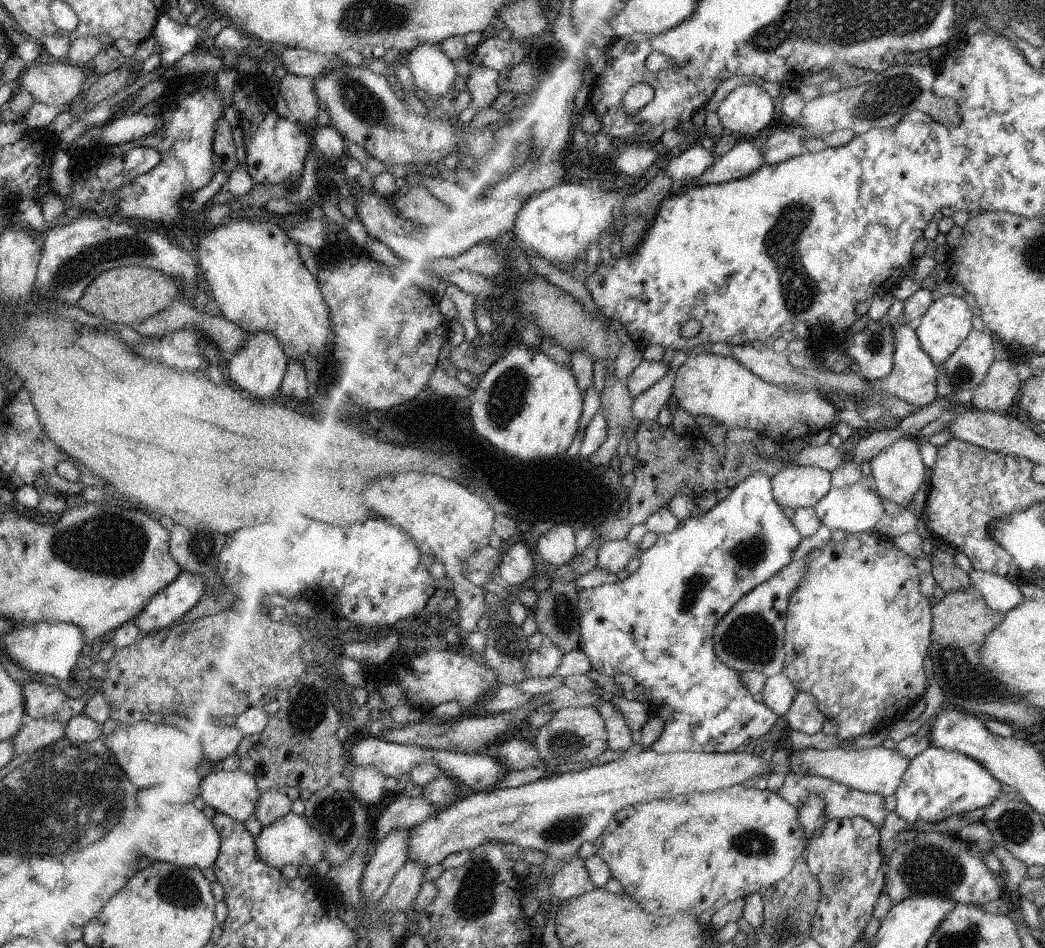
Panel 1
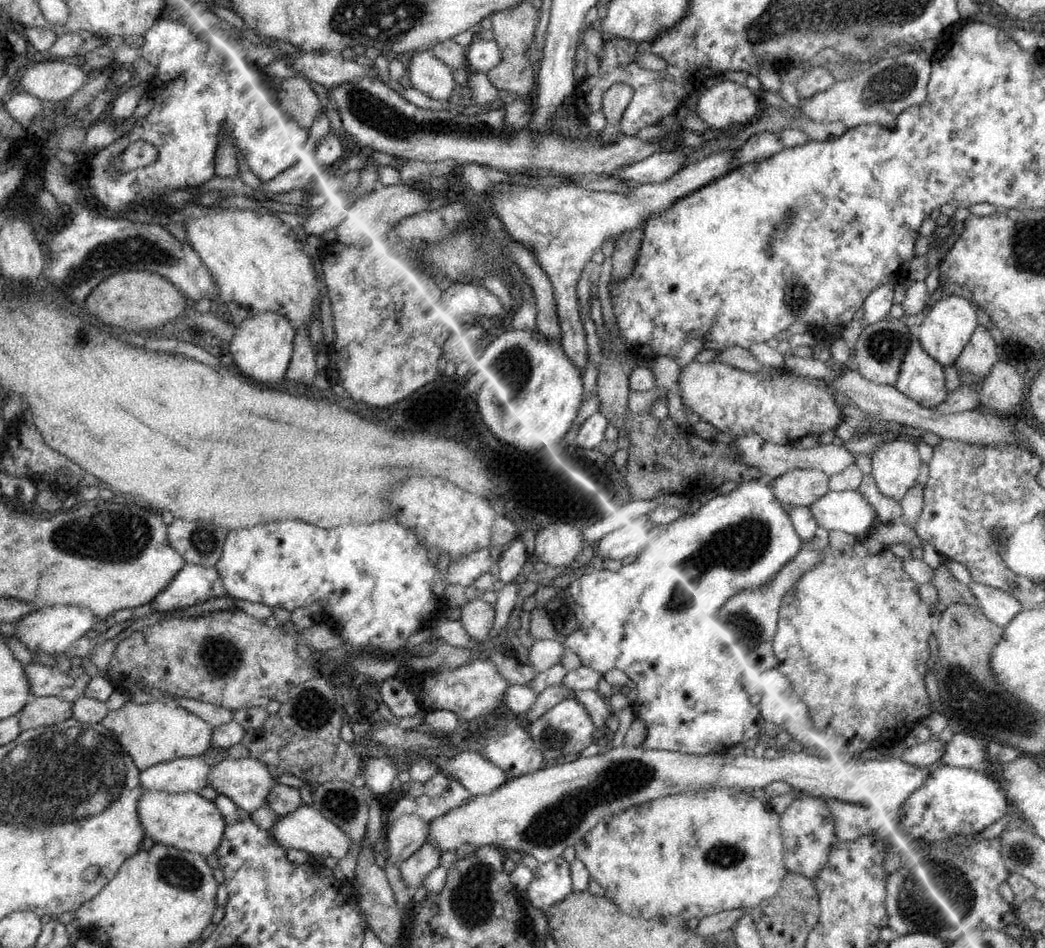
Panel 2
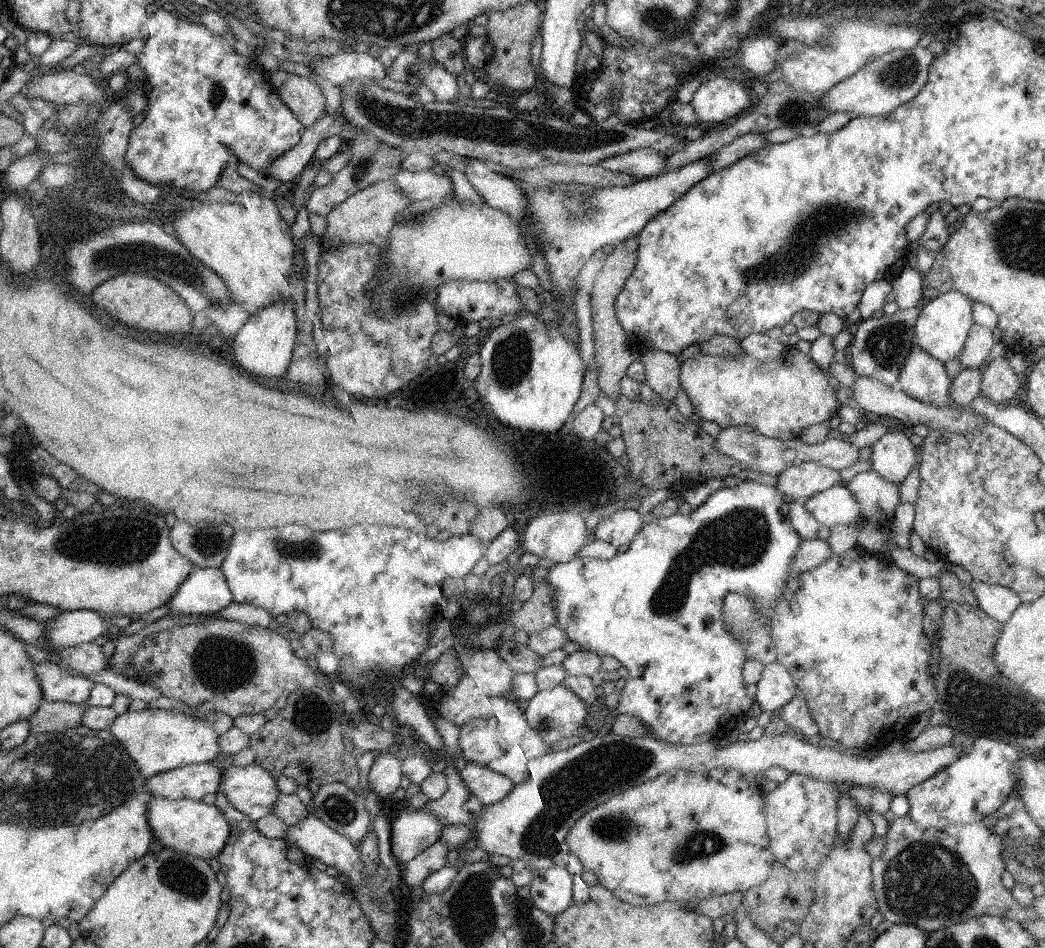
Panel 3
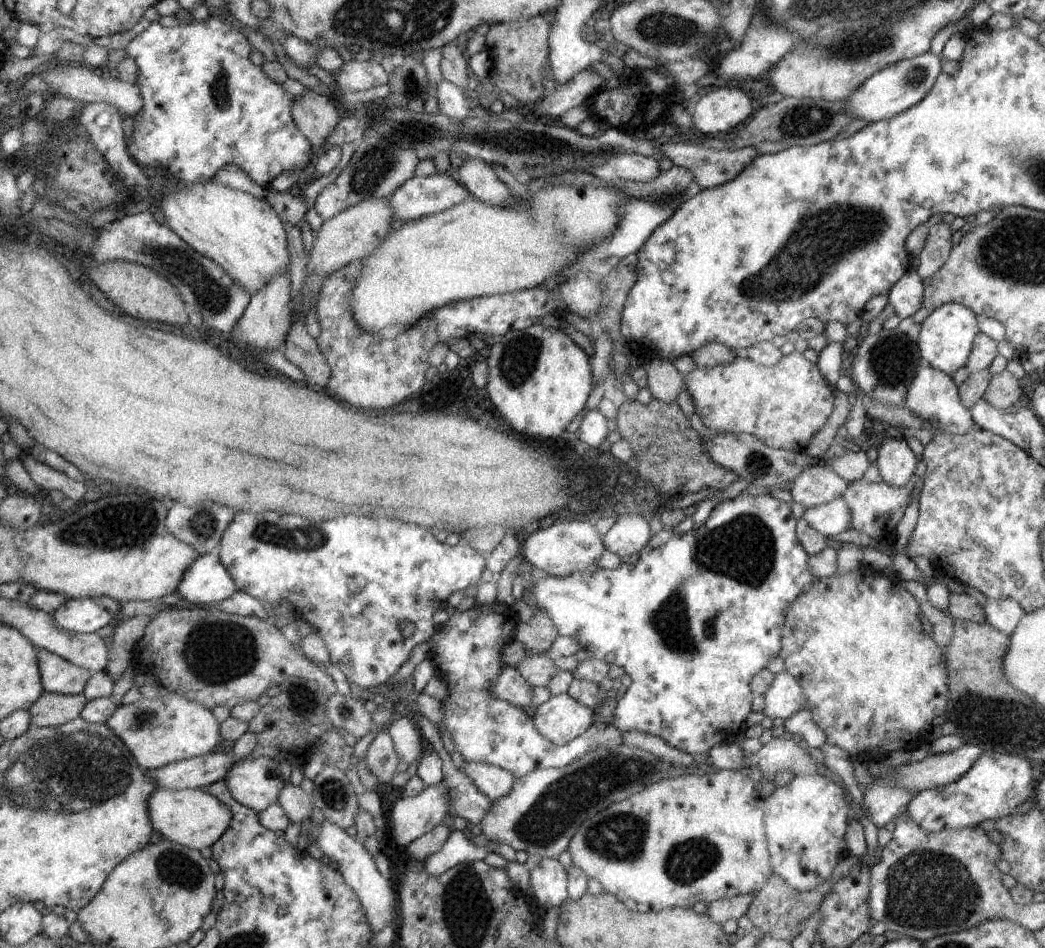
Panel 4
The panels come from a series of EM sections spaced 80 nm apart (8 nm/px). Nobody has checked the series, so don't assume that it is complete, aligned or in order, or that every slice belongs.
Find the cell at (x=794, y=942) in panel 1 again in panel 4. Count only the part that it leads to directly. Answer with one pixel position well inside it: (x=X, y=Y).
(x=778, y=911)

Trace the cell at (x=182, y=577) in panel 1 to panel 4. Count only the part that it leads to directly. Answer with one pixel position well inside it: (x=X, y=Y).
(x=209, y=581)

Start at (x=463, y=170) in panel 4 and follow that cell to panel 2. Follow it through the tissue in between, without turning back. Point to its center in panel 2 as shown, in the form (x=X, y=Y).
(x=562, y=226)

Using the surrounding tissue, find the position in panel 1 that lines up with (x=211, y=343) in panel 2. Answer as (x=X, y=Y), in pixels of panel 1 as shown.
(x=206, y=344)

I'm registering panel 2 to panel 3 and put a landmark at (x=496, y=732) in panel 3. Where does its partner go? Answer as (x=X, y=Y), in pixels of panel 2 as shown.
(x=494, y=726)

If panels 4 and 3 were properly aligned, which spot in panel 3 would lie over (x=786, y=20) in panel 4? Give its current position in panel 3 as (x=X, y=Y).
(x=781, y=11)

